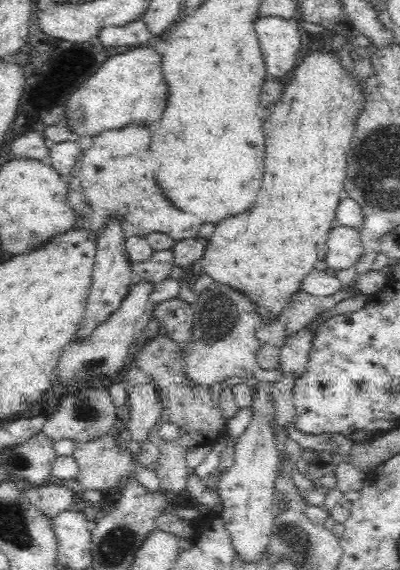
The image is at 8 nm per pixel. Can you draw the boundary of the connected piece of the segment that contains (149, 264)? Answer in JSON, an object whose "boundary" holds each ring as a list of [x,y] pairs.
{"boundary":[[[172,248],[154,251],[149,258],[132,265],[132,285],[138,280],[146,280],[154,285],[169,277],[169,273],[174,266],[174,252]]]}

